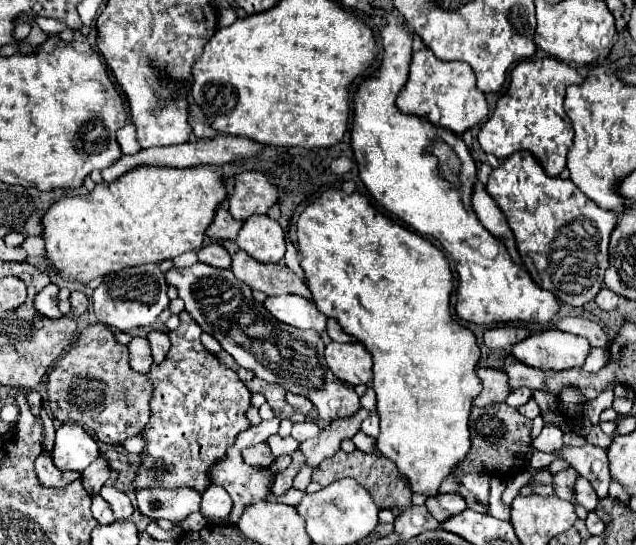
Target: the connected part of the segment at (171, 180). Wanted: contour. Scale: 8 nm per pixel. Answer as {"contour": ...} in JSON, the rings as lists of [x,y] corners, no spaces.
{"contour":[[[138,165],[118,177],[112,183],[98,183],[88,195],[62,197],[46,211],[44,241],[46,241],[46,263],[70,283],[88,283],[94,277],[102,277],[126,267],[160,263],[174,259],[186,251],[198,251],[204,243],[204,233],[214,221],[218,205],[228,197],[222,183],[222,167],[202,165],[194,169],[178,169],[164,165]]]}

